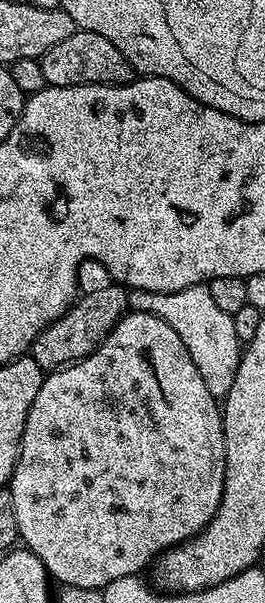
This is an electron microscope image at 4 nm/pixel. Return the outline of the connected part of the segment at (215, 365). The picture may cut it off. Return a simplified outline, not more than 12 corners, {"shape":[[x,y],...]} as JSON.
{"shape":[[208,285],[166,294],[129,290],[133,310],[179,332],[211,396],[241,370],[233,315]]}

